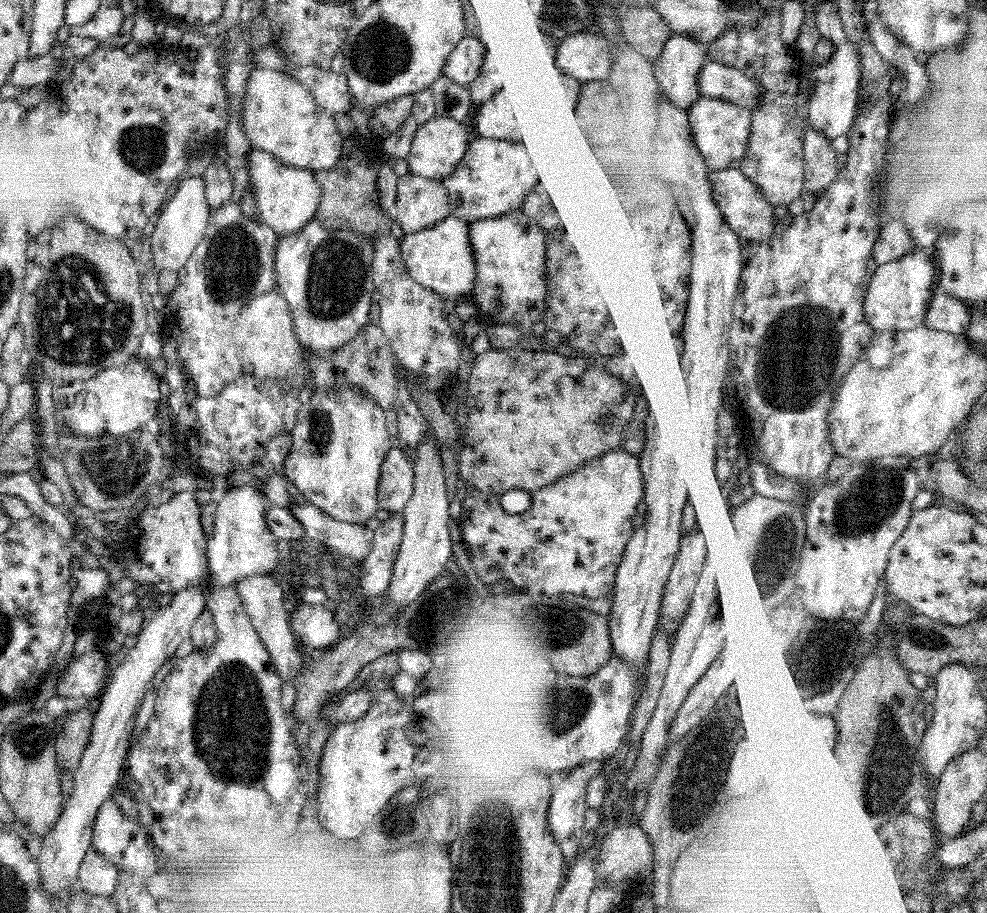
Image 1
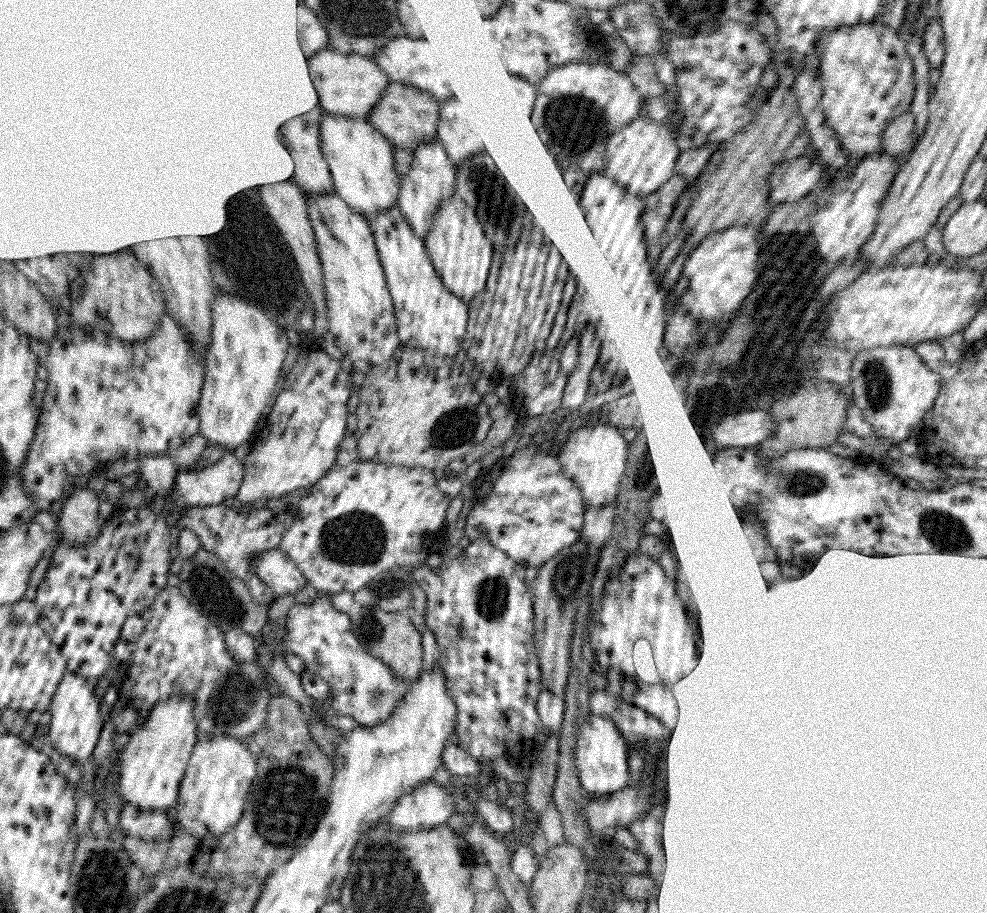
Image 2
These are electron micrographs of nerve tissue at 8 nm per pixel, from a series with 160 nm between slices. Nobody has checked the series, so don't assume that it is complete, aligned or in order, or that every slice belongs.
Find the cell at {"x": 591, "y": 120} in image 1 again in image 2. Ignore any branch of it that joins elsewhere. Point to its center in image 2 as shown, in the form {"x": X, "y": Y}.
{"x": 408, "y": 115}

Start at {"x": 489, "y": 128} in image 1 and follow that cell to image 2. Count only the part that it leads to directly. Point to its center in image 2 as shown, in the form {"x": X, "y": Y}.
{"x": 345, "y": 85}

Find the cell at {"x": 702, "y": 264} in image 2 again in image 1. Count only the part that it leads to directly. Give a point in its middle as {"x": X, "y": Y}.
{"x": 898, "y": 296}

